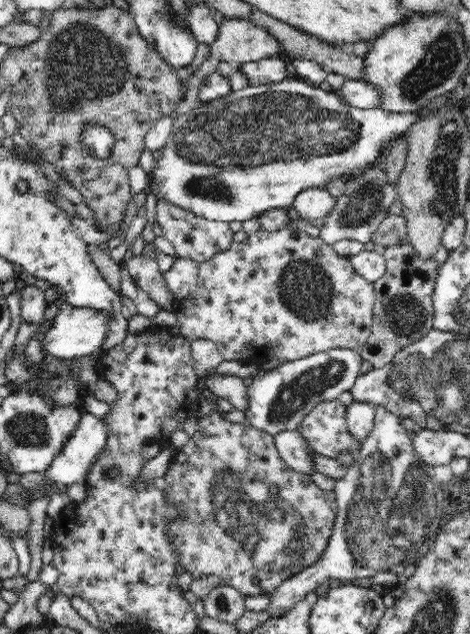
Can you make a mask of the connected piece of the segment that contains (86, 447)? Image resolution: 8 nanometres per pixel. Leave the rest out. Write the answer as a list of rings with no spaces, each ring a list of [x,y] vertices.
[[[91,413],[83,415],[77,430],[62,446],[49,468],[43,472],[47,490],[53,483],[84,483],[85,473],[94,456],[107,442],[107,423]]]

